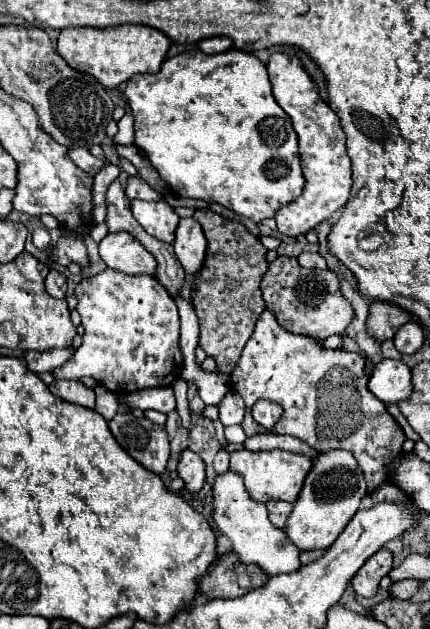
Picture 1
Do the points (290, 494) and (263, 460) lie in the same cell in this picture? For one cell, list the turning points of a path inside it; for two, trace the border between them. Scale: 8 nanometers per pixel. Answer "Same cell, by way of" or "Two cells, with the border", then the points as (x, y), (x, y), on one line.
Same cell, by way of (272, 461)

